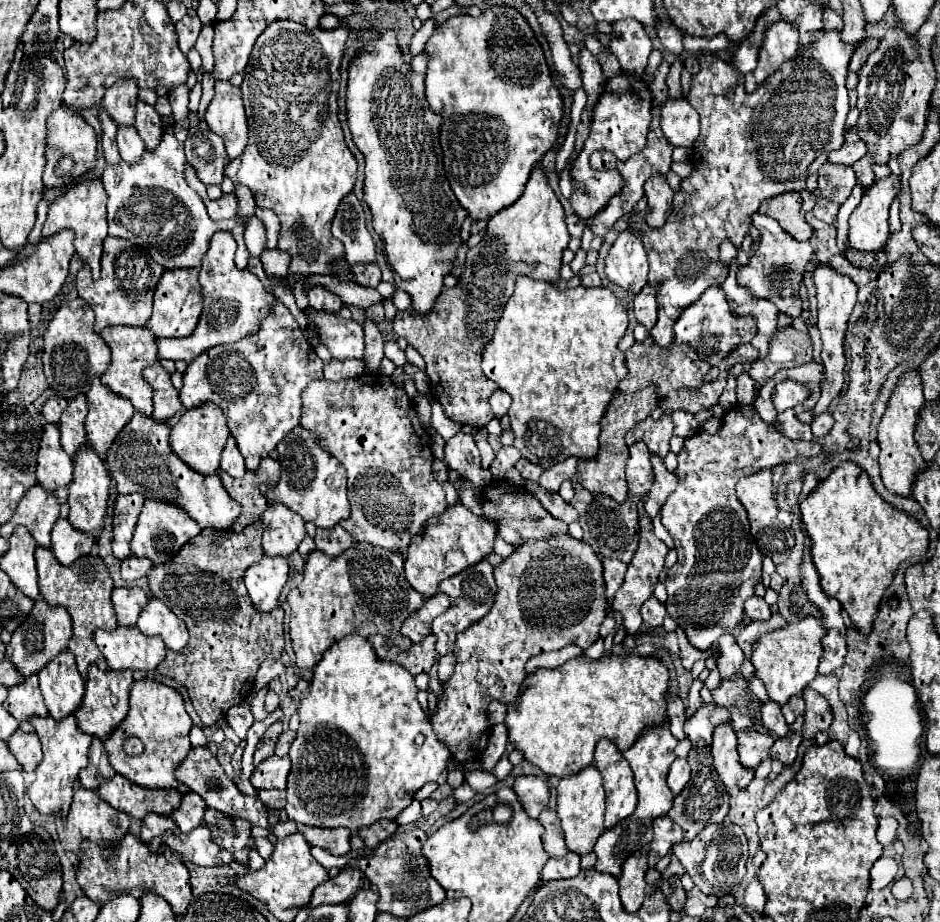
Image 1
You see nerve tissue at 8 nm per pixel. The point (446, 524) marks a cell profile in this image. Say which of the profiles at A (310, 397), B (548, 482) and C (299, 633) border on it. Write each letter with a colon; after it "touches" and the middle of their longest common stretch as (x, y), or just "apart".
A: touches (424, 528)
B: apart
C: touches (408, 581)

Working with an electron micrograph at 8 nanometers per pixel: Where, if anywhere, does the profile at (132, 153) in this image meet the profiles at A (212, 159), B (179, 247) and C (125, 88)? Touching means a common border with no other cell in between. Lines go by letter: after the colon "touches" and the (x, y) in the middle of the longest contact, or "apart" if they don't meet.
A: apart
B: touches (134, 163)
C: touches (125, 126)

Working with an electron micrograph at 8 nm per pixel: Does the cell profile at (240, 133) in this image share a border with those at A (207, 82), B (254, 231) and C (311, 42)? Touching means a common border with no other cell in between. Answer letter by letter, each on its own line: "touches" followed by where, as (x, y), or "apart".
A: touches (210, 100)
B: apart
C: touches (247, 124)

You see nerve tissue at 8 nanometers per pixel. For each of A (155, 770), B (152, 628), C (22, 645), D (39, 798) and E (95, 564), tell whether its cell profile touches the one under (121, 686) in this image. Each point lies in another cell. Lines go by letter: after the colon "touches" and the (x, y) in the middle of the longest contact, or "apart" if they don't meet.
A: touches (127, 713)
B: apart
C: apart
D: touches (81, 729)
E: touches (87, 671)

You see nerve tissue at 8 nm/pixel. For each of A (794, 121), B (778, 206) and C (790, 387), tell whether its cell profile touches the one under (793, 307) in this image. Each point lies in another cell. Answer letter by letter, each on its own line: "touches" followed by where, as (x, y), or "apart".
A: touches (752, 216)
B: touches (781, 227)
C: apart

